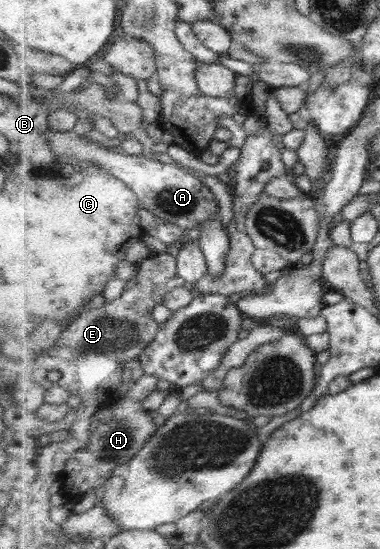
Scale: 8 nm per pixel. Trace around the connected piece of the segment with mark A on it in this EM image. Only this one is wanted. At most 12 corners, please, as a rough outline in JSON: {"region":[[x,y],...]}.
{"region":[[48,129],[59,158],[97,164],[144,208],[201,230],[218,201],[172,163],[121,152],[74,131]]}

